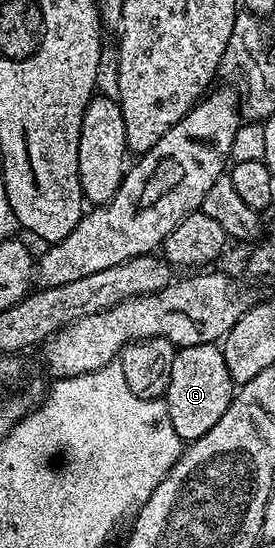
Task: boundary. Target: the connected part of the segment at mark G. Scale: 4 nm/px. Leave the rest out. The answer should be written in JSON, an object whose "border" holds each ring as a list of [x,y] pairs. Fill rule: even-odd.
{"border":[[[218,343],[177,348],[172,361],[172,377],[164,396],[172,429],[176,429],[183,441],[204,437],[204,433],[224,417],[228,405],[234,400],[235,390],[236,384],[228,373],[228,365],[224,365],[224,353]]]}

